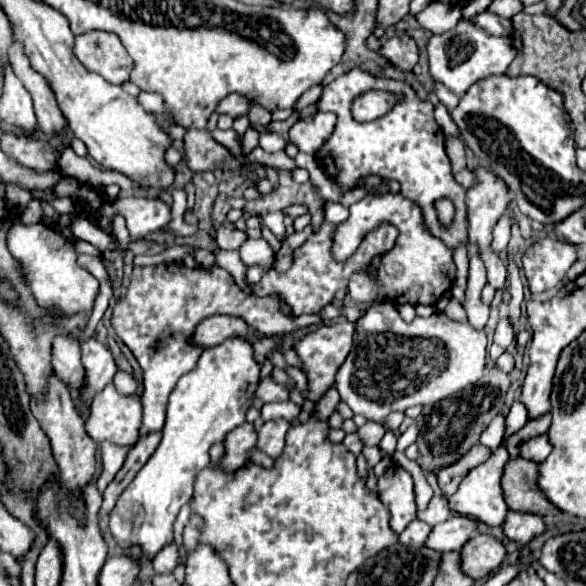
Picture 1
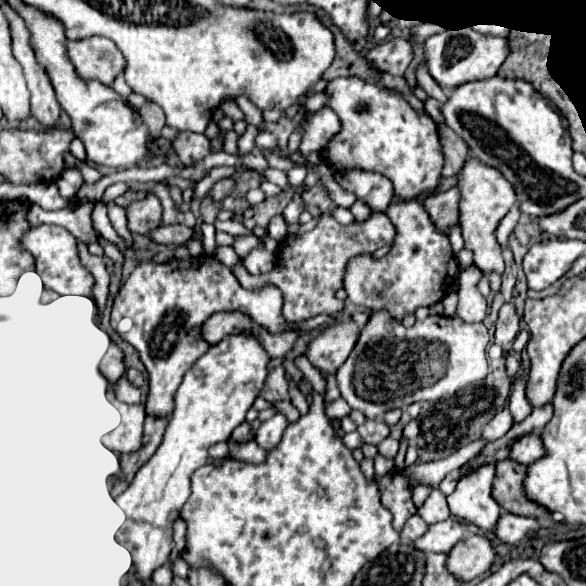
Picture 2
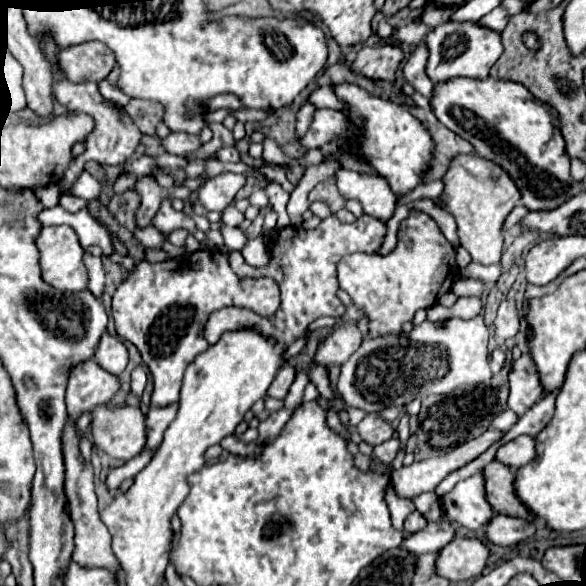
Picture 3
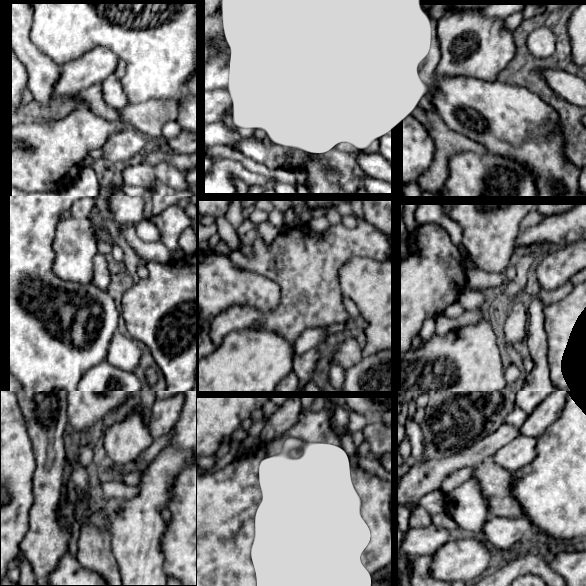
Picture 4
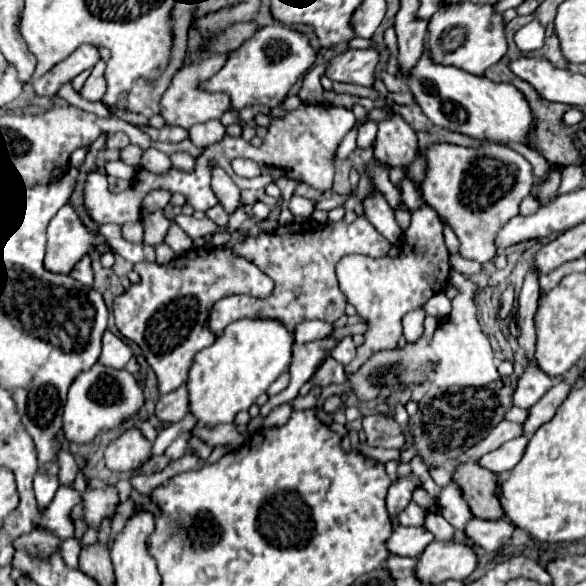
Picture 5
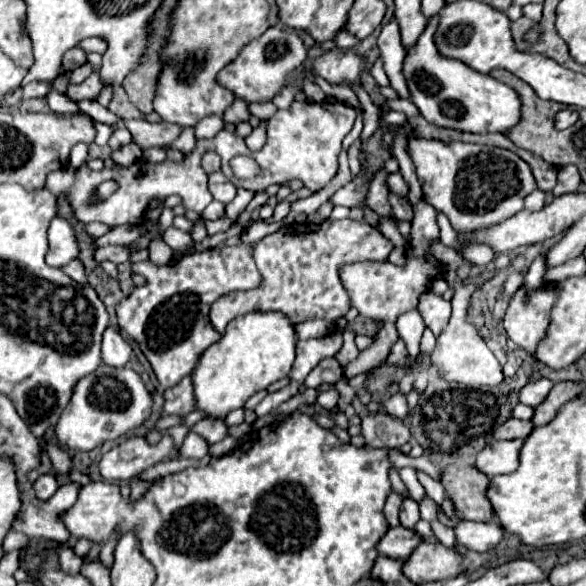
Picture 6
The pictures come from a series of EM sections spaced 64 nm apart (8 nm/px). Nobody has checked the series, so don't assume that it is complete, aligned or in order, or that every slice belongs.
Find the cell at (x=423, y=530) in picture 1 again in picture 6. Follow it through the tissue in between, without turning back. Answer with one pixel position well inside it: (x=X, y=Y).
(x=410, y=513)

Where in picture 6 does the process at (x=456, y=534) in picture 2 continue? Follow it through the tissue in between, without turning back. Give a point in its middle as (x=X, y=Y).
(x=401, y=542)

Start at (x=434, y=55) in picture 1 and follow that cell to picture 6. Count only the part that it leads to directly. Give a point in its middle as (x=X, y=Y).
(x=468, y=31)

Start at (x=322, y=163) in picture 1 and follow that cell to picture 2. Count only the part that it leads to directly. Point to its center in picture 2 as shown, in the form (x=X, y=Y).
(x=391, y=138)

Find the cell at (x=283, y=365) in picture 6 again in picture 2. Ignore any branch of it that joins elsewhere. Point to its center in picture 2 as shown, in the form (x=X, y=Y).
(x=217, y=391)

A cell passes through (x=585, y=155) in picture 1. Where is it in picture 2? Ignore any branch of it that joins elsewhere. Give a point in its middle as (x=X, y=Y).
(x=581, y=164)

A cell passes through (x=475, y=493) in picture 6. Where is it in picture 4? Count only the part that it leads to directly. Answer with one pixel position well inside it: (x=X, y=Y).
(x=499, y=484)

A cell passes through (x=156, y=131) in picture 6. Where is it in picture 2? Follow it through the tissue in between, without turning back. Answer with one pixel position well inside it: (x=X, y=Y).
(x=191, y=147)

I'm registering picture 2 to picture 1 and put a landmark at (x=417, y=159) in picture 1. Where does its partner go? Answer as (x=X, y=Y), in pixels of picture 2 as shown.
(x=417, y=159)

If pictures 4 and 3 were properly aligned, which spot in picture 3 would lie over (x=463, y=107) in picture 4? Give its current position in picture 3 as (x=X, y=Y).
(x=452, y=103)

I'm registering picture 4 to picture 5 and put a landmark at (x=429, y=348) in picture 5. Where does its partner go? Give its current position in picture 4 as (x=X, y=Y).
(x=439, y=357)

